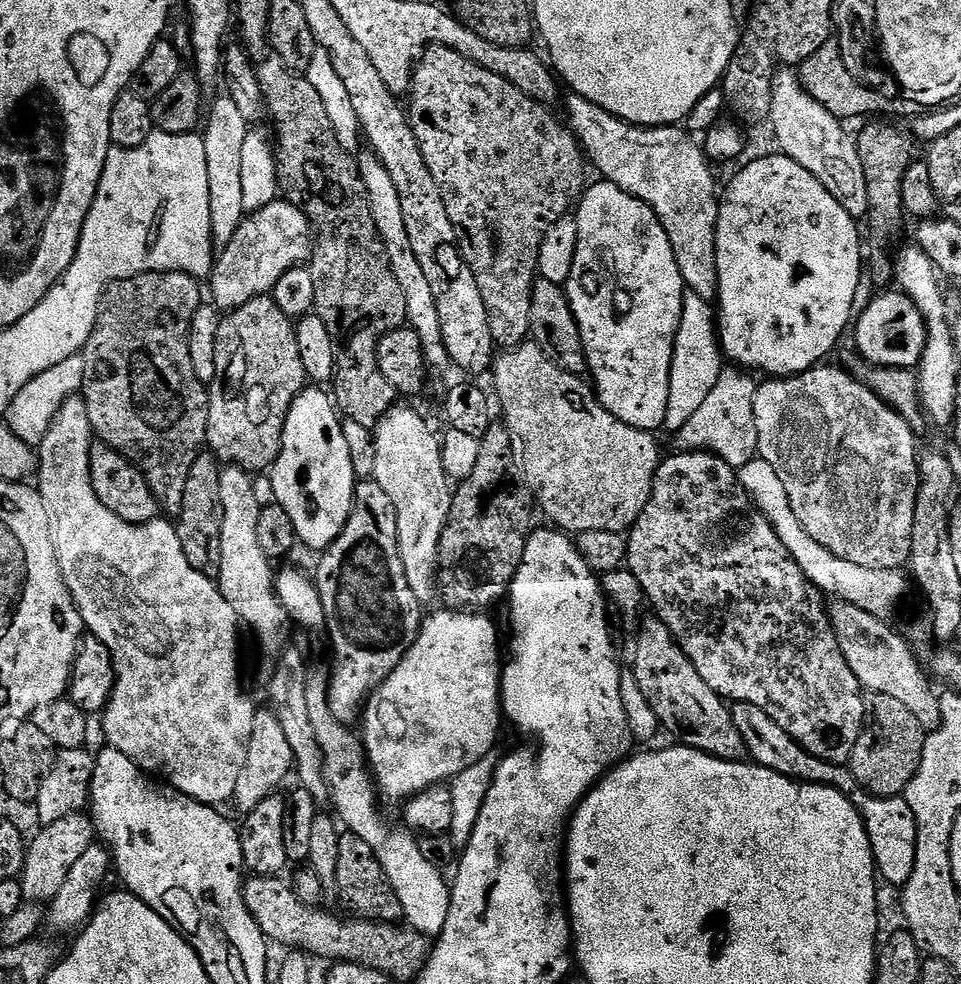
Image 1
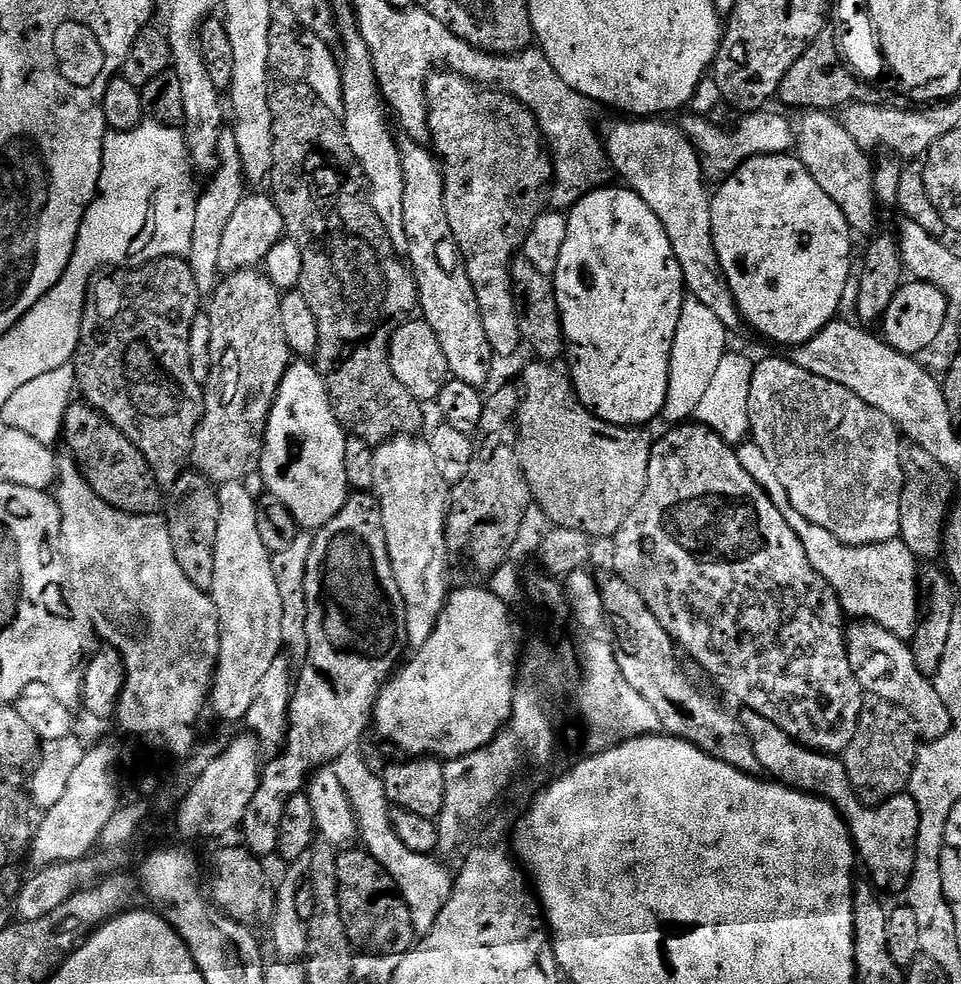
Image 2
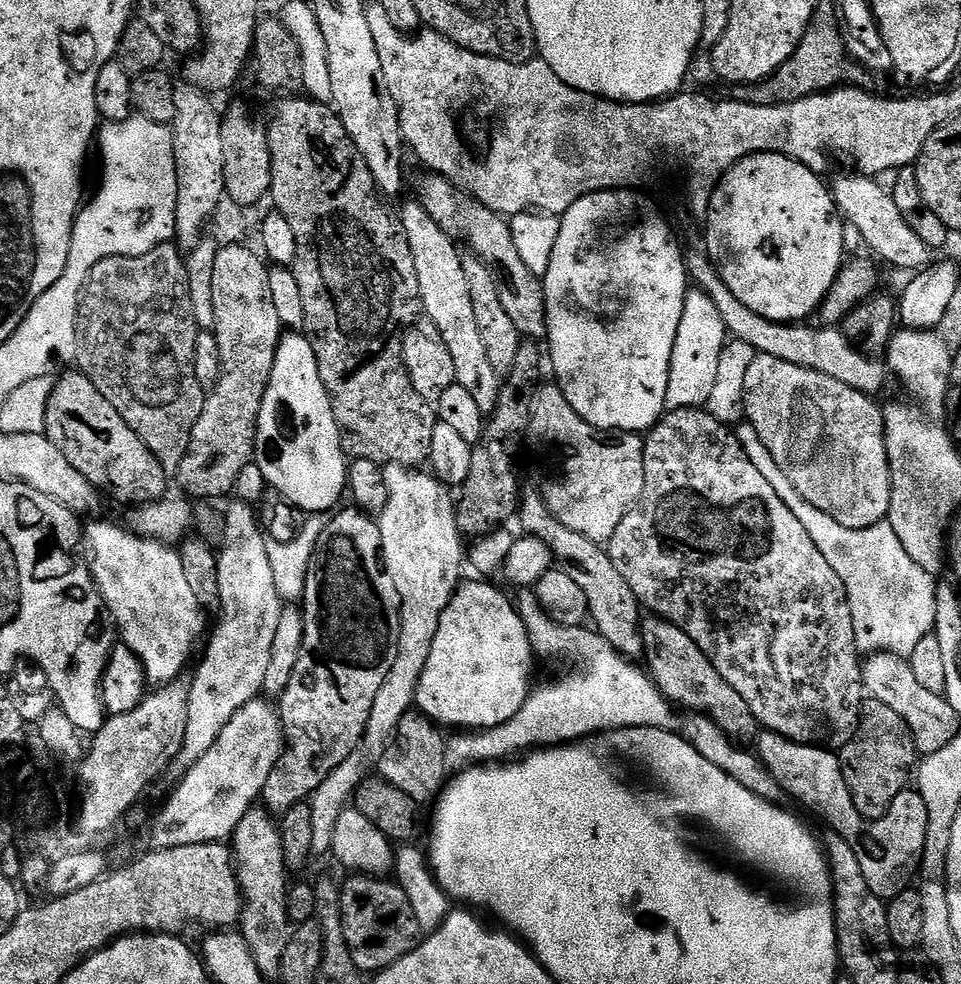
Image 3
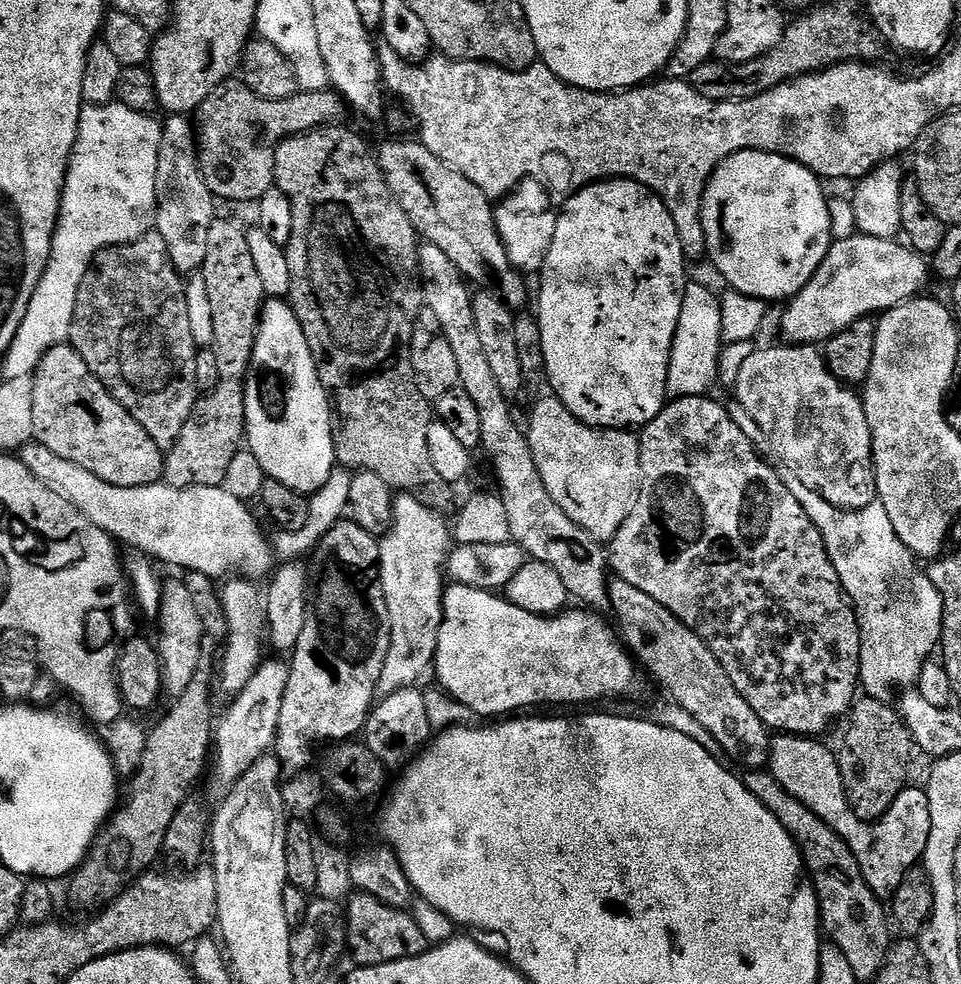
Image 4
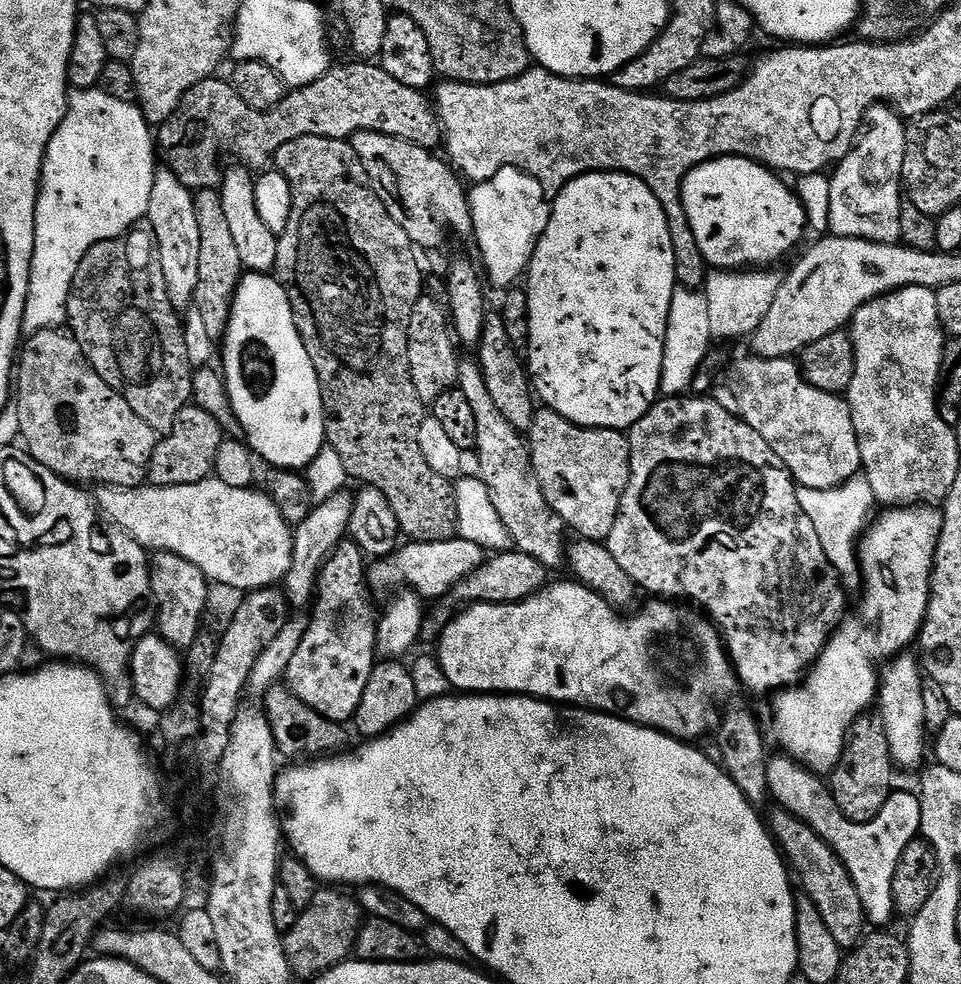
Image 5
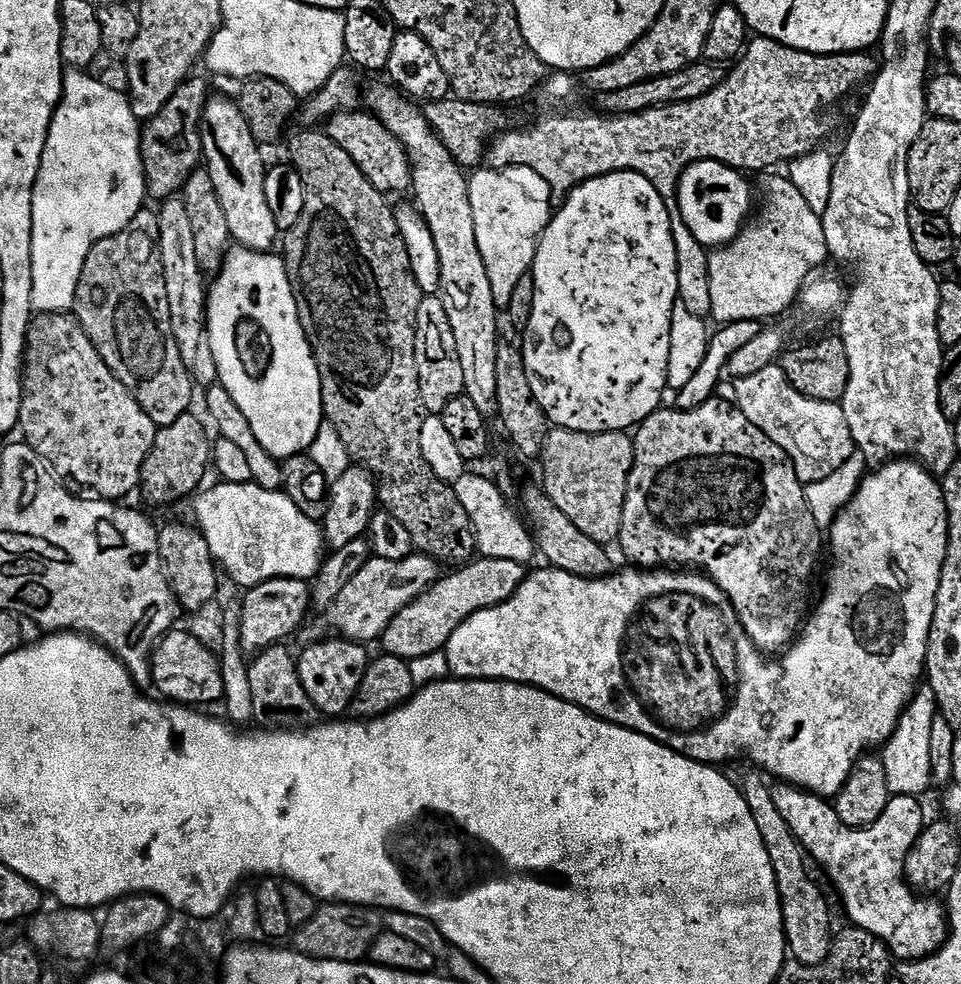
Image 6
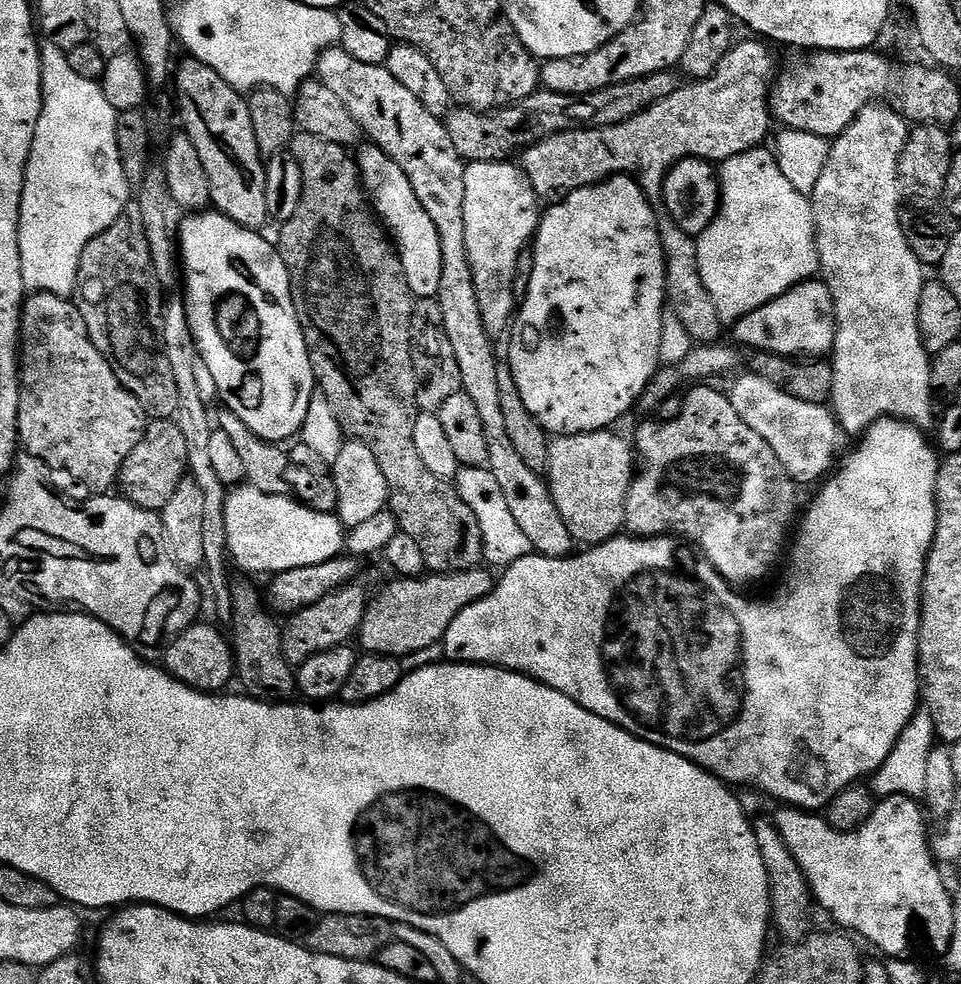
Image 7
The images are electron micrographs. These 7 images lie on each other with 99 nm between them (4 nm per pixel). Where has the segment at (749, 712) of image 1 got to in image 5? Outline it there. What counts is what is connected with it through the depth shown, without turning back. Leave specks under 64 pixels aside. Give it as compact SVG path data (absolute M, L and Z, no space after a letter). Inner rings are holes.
M776 754L768 762L768 790L771 799L779 807L787 809L806 826L810 826L838 856L850 870L854 884L858 886L858 894L862 894L862 904L873 925L888 924L896 912L895 898L892 896L892 884L900 859L908 846L921 835L922 806L919 795L915 791L893 791L888 805L881 810L879 816L871 824L855 824L846 818L836 807L832 789L823 775L812 772L799 760L787 754Z

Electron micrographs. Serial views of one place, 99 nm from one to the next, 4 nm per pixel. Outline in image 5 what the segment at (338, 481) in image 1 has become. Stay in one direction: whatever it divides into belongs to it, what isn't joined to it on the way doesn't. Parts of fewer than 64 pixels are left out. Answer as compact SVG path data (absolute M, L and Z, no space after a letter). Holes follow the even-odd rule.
M254 272L241 279L232 302L232 314L226 322L228 334L224 338L224 350L222 346L222 375L228 386L232 412L240 419L246 433L246 443L253 453L272 468L304 470L304 467L307 469L314 464L326 447L324 391L320 388L314 362L300 337L288 289L274 277L272 274Z

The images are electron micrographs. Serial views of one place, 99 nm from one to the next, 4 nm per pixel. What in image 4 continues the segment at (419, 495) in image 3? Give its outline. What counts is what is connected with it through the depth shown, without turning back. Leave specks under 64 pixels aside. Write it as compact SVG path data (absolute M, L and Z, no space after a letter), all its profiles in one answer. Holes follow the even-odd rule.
M400 494L393 502L393 516L387 535L379 541L380 581L386 594L386 610L390 610L390 650L378 678L377 693L381 697L394 694L403 688L419 685L424 675L429 675L436 659L438 634L444 621L444 593L446 591L446 565L448 553L454 547L454 532L435 508L420 501L416 496Z

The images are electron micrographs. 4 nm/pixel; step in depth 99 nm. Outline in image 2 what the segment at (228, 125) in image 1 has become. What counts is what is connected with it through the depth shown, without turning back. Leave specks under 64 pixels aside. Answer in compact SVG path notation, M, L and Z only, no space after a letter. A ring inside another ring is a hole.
M224 128L218 140L218 165L213 171L212 179L206 190L197 197L193 241L186 259L194 274L195 285L198 286L201 297L209 297L215 292L220 281L218 266L219 249L222 247L223 231L230 222L238 206L246 195L246 181L241 170L241 156L238 154L236 133L233 129Z

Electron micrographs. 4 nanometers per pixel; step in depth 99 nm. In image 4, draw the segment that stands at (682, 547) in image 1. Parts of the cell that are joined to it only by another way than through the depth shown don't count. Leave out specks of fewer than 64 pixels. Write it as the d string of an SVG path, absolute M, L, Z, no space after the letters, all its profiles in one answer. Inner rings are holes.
M702 395L702 396L682 396L682 397L679 397L679 398L676 398L676 399L673 399L673 400L672 400L672 401L671 401L671 402L668 402L668 403L665 403L665 405L664 405L664 408L663 408L663 409L662 409L662 410L661 410L661 412L660 412L660 413L659 413L659 414L658 414L658 415L657 415L657 416L656 416L656 417L654 417L654 419L652 419L652 420L651 420L651 422L650 422L650 423L649 423L649 424L645 424L645 425L644 425L644 427L643 427L643 429L642 429L642 431L641 431L641 432L640 432L640 433L639 433L639 436L638 436L638 439L639 439L639 442L640 442L640 465L641 465L641 466L642 466L642 474L643 474L643 475L644 475L644 476L643 476L643 478L642 478L642 479L640 479L640 495L639 495L639 496L637 496L637 498L636 498L636 503L635 503L635 504L633 504L633 506L632 506L632 512L631 512L631 513L630 513L630 515L629 515L629 516L628 516L628 517L627 517L627 518L626 518L626 522L625 522L625 523L624 523L624 524L623 524L623 525L622 525L622 527L621 527L621 528L620 528L620 529L619 529L619 530L618 530L618 534L617 534L617 535L616 535L616 537L615 537L615 538L614 538L614 539L613 539L613 540L612 540L612 541L611 541L611 542L610 542L610 547L609 547L609 548L608 548L608 549L607 549L607 552L606 552L606 555L607 555L607 558L608 558L608 563L609 563L609 565L610 565L610 568L611 568L611 571L612 571L612 572L613 572L613 573L615 573L615 575L616 575L616 576L617 576L617 577L619 577L619 579L621 579L621 580L625 580L625 581L626 581L626 582L630 582L630 586L638 586L638 590L642 590L642 591L643 591L643 592L645 592L645 593L646 593L646 594L650 594L650 598L654 598L654 602L662 602L662 606L666 606L666 610L670 610L670 614L674 614L674 615L675 615L675 616L676 616L676 617L678 617L678 619L680 619L680 620L681 620L681 622L683 622L683 623L684 623L684 624L685 624L685 626L686 626L686 627L688 627L688 628L689 628L689 629L690 629L690 630L694 630L694 634L698 634L698 638L702 638L702 642L706 642L706 646L710 646L710 650L711 650L711 651L712 651L712 653L713 653L713 654L714 654L714 658L718 658L718 662L719 662L719 663L720 663L720 665L721 665L721 666L722 666L722 670L726 670L726 678L730 678L730 682L734 682L734 690L738 690L738 691L739 691L739 692L740 692L740 693L741 693L741 694L742 694L742 698L746 698L746 702L750 702L750 710L754 710L754 714L758 714L758 718L762 718L762 722L763 722L763 723L764 723L764 725L765 725L765 726L766 726L766 727L768 727L768 729L770 729L770 730L771 730L771 731L772 731L772 732L773 732L773 733L776 733L776 734L787 734L787 735L789 735L789 736L807 736L807 737L809 737L809 738L820 738L820 737L823 737L823 735L822 735L822 734L823 734L823 732L824 732L824 731L826 731L826 730L827 730L827 728L828 728L828 727L830 727L830 726L831 726L831 724L832 724L832 723L834 723L834 722L835 722L835 720L840 720L840 719L841 719L841 720L840 720L840 721L843 721L843 720L844 720L844 719L845 719L845 717L847 717L847 716L848 716L848 715L849 715L849 713L851 713L851 710L852 710L852 705L853 705L853 703L854 703L854 701L855 701L855 700L856 700L856 699L857 699L857 696L858 696L858 693L856 693L856 688L857 688L857 692L858 692L858 685L859 685L859 684L860 684L860 627L859 627L859 626L858 626L858 622L857 622L857 621L856 621L856 611L855 611L855 610L853 610L853 609L852 609L852 605L851 605L851 603L849 603L849 601L848 601L848 600L847 600L847 599L846 599L846 597L845 597L845 595L844 595L844 587L843 587L843 586L842 586L842 582L841 582L841 581L840 581L840 579L839 579L839 578L838 578L838 570L834 570L834 566L833 566L833 565L832 565L832 563L831 563L831 562L830 562L830 558L829 558L829 557L828 557L828 551L827 551L827 550L826 550L826 546L825 546L825 545L824 545L824 539L823 539L823 538L822 538L822 534L821 534L821 533L820 533L820 531L819 531L819 530L818 530L818 529L817 529L817 528L816 528L816 527L815 527L815 526L814 526L814 522L810 522L810 518L809 518L809 517L808 517L808 515L807 515L807 514L806 514L806 510L802 510L802 506L801 506L801 505L800 505L800 503L799 503L799 502L798 502L798 498L794 498L794 494L790 494L790 490L786 490L786 486L785 486L785 485L784 485L784 483L783 483L783 482L782 482L782 478L781 478L781 477L780 477L780 475L778 475L778 474L777 474L777 473L776 473L776 469L775 469L775 467L773 467L773 465L772 465L772 464L771 464L771 463L770 463L770 464L769 464L769 465L768 465L768 464L767 464L767 462L766 462L766 461L764 461L764 460L767 460L767 459L765 459L765 457L764 457L764 456L763 456L763 455L761 455L761 453L759 453L759 452L757 452L757 451L756 451L756 445L755 445L755 444L752 444L752 443L751 443L751 442L750 442L750 438L746 438L746 434L742 434L742 430L738 430L738 426L737 426L737 425L736 425L736 423L735 423L735 422L734 422L734 418L730 418L730 414L729 414L729 413L728 413L728 410L727 410L727 407L725 407L725 405L724 405L724 404L723 404L723 403L722 403L722 404L721 404L721 405L720 405L720 404L719 404L719 402L718 402L718 401L716 401L716 400L708 400L708 399L709 399L709 397L708 397L708 396L707 396L707 395Z

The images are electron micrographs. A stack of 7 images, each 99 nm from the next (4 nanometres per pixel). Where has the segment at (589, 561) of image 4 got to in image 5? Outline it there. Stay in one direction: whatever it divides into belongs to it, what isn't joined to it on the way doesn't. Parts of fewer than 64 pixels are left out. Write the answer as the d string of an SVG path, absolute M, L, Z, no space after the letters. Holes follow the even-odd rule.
M461 359L458 391L466 394L466 399L474 410L474 418L478 421L478 442L474 452L475 455L480 455L479 475L490 490L494 510L498 510L498 518L502 518L502 526L506 526L515 551L525 552L549 570L560 568L563 564L565 567L564 519L548 505L546 494L538 482L538 474L532 465L529 441L517 428L510 426L498 406L494 406L494 398L490 396L484 373L480 371L480 365L475 359Z

